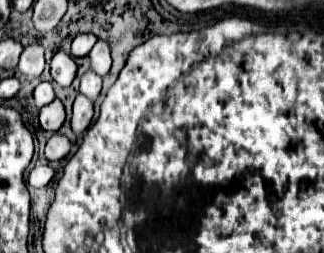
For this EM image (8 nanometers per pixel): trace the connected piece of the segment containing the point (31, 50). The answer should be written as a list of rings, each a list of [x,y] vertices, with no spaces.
[[[31,44],[23,50],[21,54],[21,60],[19,60],[19,66],[17,70],[21,74],[25,74],[27,78],[37,78],[41,76],[45,68],[45,58],[43,58],[43,48],[39,44]]]

